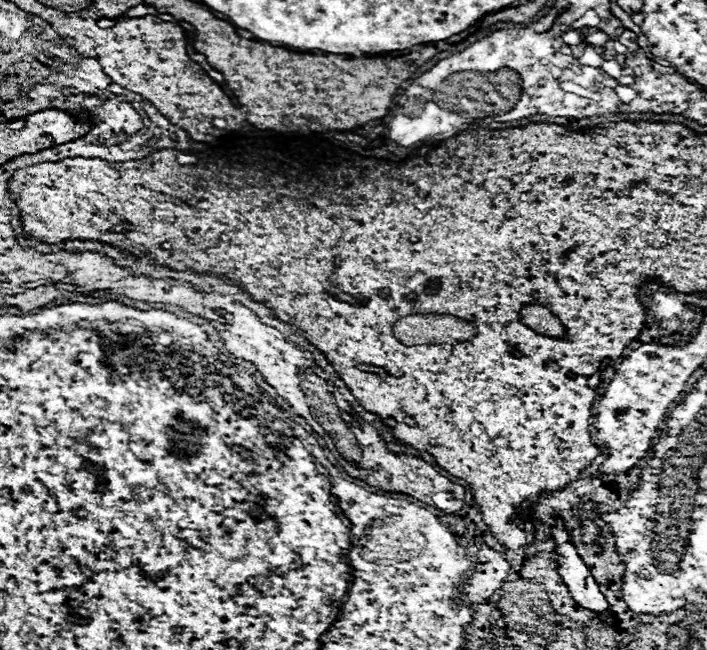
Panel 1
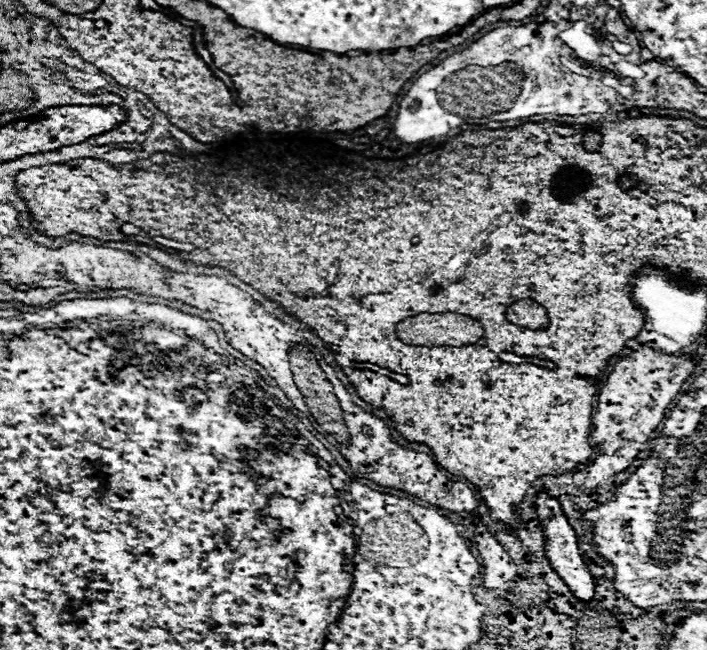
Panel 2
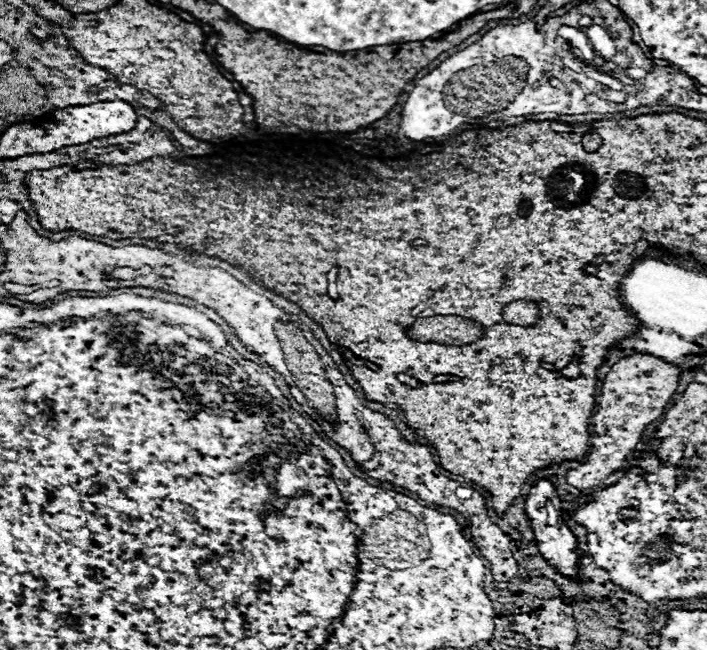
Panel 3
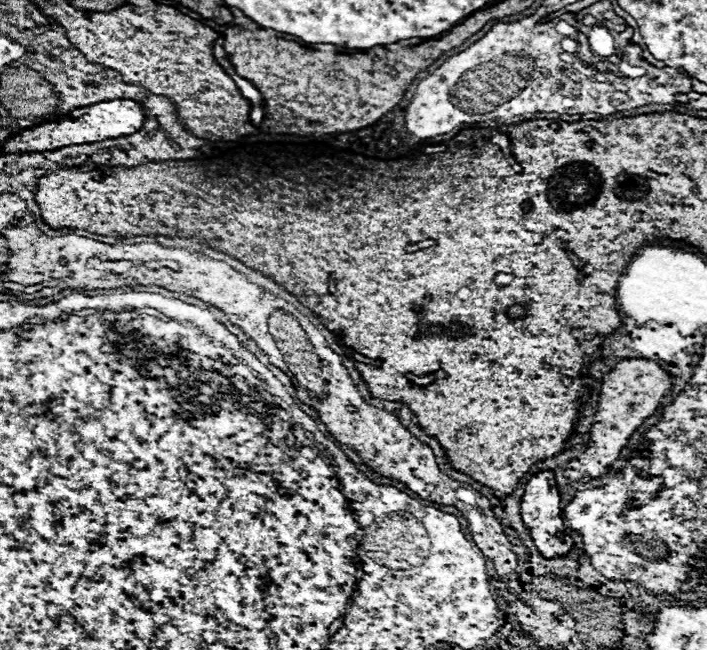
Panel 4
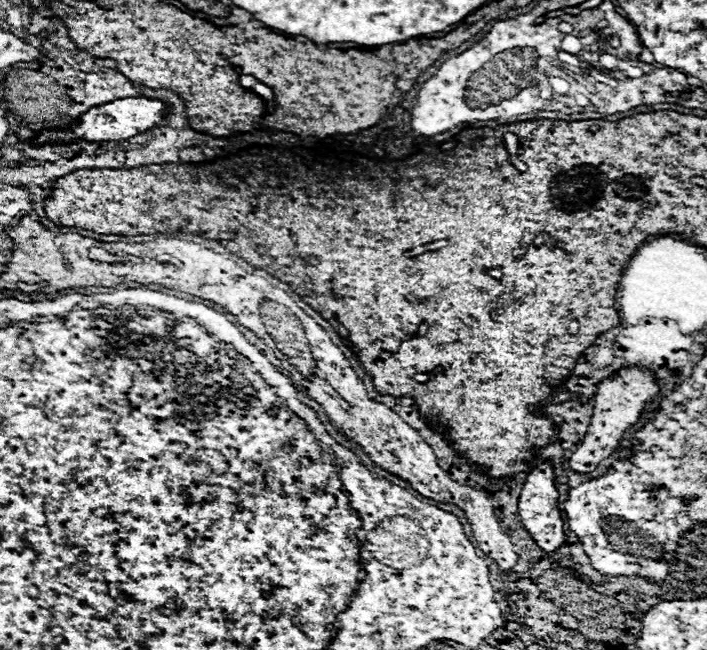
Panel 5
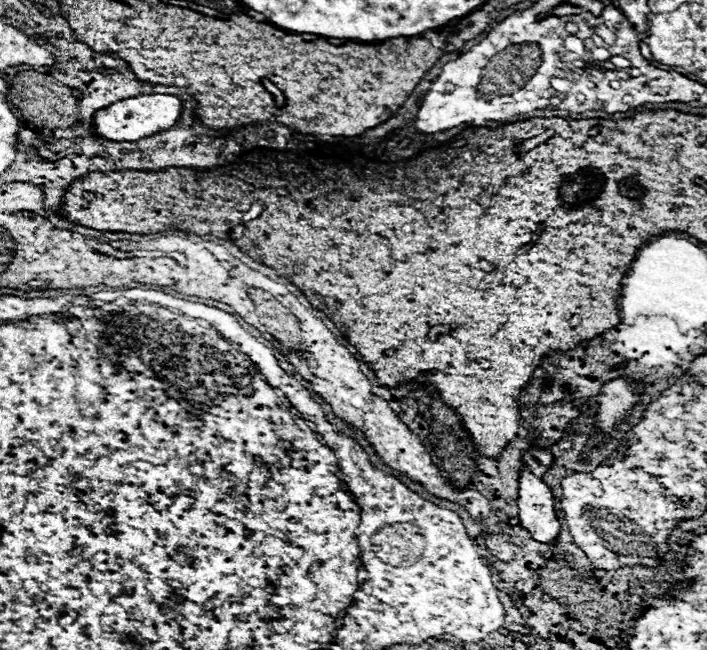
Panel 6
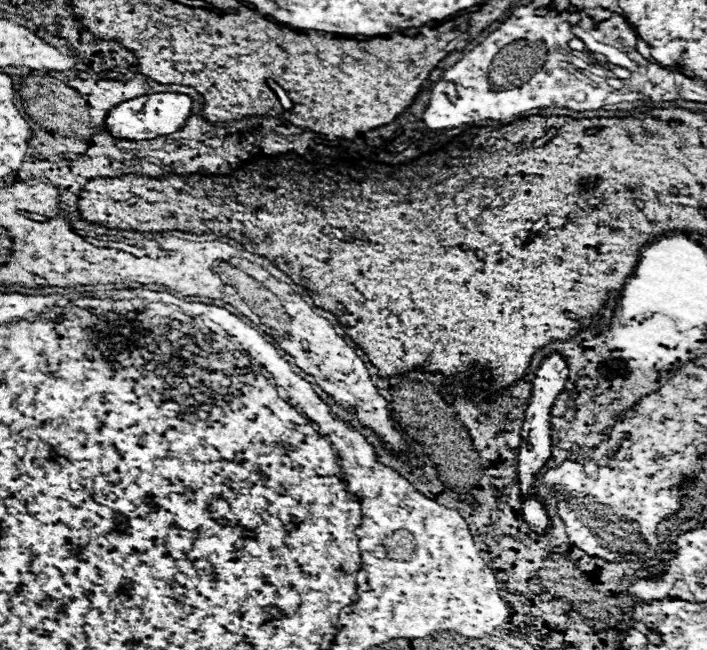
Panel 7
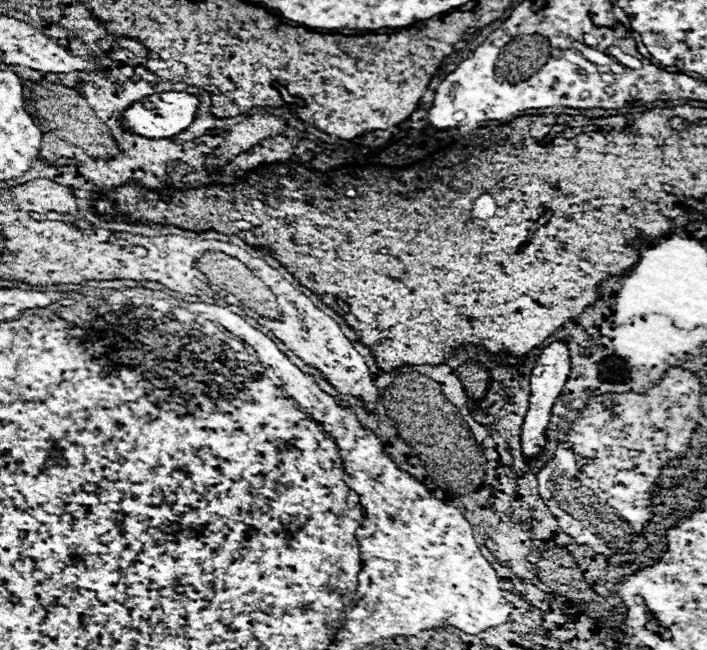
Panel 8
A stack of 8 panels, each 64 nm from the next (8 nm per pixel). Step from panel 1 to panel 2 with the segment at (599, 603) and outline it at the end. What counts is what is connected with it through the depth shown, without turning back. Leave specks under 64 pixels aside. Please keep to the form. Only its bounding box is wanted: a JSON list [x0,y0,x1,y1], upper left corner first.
[536,492,594,602]

